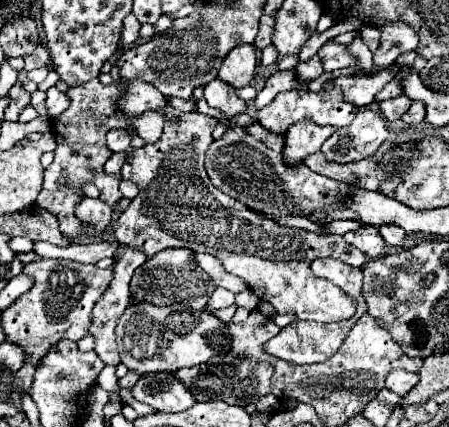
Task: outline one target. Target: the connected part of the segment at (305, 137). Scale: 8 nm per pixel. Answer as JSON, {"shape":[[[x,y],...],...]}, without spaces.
{"shape":[[[310,120],[292,124],[286,132],[286,144],[282,148],[282,156],[286,164],[290,166],[304,164],[306,156],[320,152],[322,144],[326,142],[328,136],[332,136],[334,130],[336,130],[334,126],[318,126]]]}

